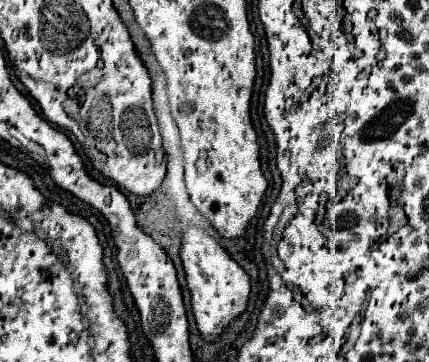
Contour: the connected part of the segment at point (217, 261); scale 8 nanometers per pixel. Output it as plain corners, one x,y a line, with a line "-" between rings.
193,226
183,234
179,256
185,270
187,288
191,292
191,310
197,320
197,328
205,340
213,340
233,318
245,310
251,292
249,276
213,236

